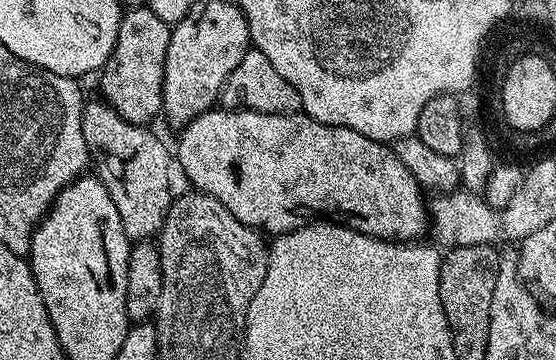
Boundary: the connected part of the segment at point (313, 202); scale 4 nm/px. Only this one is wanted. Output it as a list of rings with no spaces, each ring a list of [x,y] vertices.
[[[214,107],[208,113],[199,115],[190,125],[184,126],[180,130],[181,138],[175,145],[175,161],[181,164],[181,169],[185,172],[185,177],[190,181],[194,190],[211,195],[239,219],[249,229],[264,231],[269,235],[278,233],[290,233],[292,229],[302,229],[304,225],[312,225],[324,219],[329,223],[347,225],[354,229],[356,233],[366,233],[369,237],[377,237],[381,241],[396,241],[398,243],[413,243],[421,237],[431,225],[431,218],[427,208],[427,197],[423,192],[421,184],[411,175],[397,158],[396,152],[388,144],[380,141],[367,139],[367,135],[359,135],[359,131],[351,131],[347,127],[338,125],[324,125],[314,119],[306,117],[304,112],[300,113],[252,113],[249,109],[227,109],[224,107]]]

